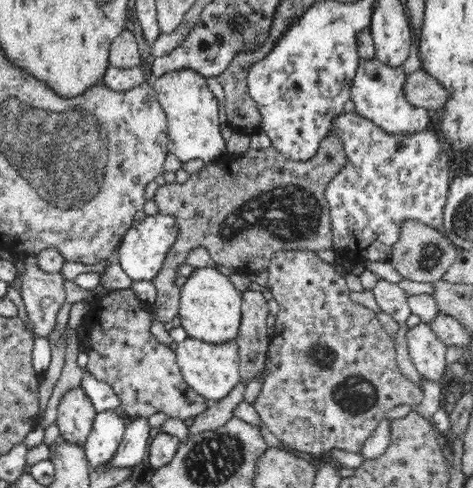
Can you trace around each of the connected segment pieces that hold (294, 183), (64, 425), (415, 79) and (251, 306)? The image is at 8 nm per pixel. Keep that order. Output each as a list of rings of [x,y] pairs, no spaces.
[[[334,135],[326,136],[320,142],[317,153],[310,160],[292,160],[286,158],[278,150],[268,150],[262,170],[259,172],[228,172],[232,166],[238,170],[238,160],[232,156],[224,156],[218,164],[207,163],[200,172],[191,174],[184,183],[166,183],[161,186],[153,186],[155,190],[152,197],[157,204],[158,213],[174,217],[178,225],[178,236],[174,238],[174,244],[170,246],[166,259],[162,263],[158,274],[151,280],[157,290],[155,303],[150,305],[158,320],[163,323],[176,318],[179,308],[180,288],[174,285],[178,276],[176,268],[186,264],[187,255],[194,248],[204,246],[211,257],[211,266],[224,266],[224,268],[252,268],[254,271],[266,271],[274,254],[286,250],[295,252],[318,252],[331,249],[332,229],[330,228],[330,213],[328,201],[324,197],[326,182],[346,164],[346,153],[342,149],[342,141]]]
[[[82,387],[66,392],[58,406],[55,421],[64,443],[84,447],[96,413],[92,401],[82,391]]]
[[[423,69],[407,76],[405,95],[414,107],[431,111],[443,111],[449,99],[449,92]]]
[[[248,289],[241,297],[240,328],[234,340],[239,348],[241,381],[248,383],[264,368],[264,358],[271,336],[266,329],[269,312],[264,295]]]

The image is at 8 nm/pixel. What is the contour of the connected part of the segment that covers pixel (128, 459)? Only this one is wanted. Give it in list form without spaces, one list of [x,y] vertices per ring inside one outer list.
[[[136,418],[126,427],[124,438],[121,440],[113,458],[98,467],[98,470],[108,472],[108,470],[136,469],[148,453],[146,448],[148,448],[150,436],[151,428],[148,421]]]

